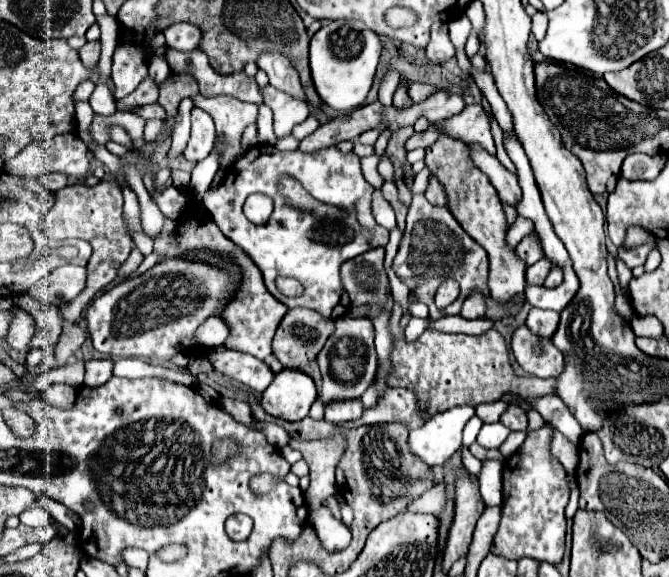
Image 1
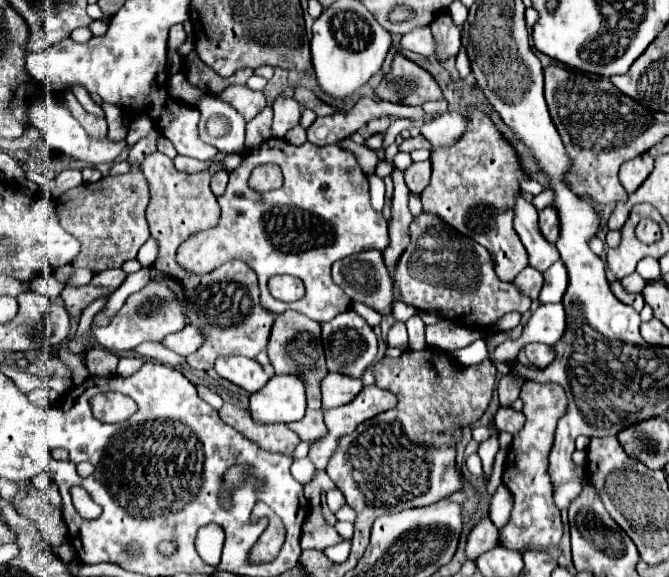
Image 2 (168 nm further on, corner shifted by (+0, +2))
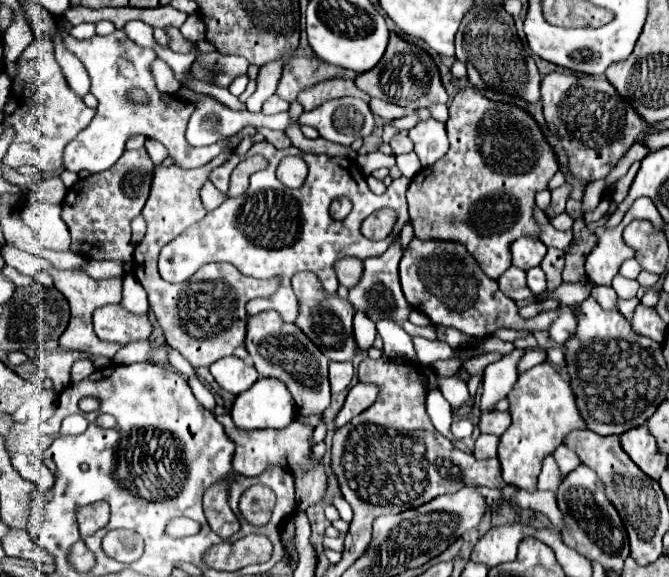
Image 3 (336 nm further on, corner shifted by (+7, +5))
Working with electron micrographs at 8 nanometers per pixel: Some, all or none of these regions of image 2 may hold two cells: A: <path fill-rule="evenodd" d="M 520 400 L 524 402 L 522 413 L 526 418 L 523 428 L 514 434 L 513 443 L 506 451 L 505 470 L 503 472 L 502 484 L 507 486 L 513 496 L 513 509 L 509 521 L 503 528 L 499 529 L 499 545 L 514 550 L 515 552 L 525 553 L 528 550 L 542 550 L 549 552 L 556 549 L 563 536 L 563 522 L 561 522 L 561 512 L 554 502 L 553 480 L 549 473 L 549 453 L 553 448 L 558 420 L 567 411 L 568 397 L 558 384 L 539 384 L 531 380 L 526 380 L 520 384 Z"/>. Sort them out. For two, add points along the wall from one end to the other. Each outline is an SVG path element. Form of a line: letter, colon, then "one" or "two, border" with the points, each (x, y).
A: one

